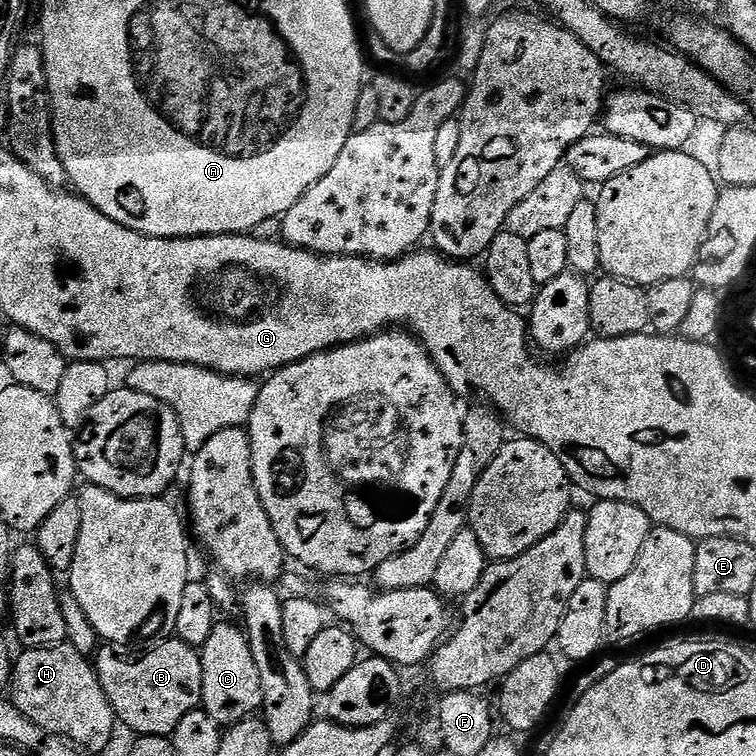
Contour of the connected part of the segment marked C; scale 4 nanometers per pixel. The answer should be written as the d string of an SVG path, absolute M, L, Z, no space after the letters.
M216 623L198 651L202 662L202 711L222 726L235 724L237 720L261 711L260 679L243 627Z

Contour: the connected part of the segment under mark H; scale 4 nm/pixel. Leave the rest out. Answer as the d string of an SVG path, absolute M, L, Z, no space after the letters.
M66 642L51 644L48 648L29 648L21 653L20 657L15 657L12 665L10 703L22 715L30 718L34 726L46 730L51 736L61 737L84 750L89 748L92 752L102 751L118 729L118 721L89 657L78 654L78 650Z

